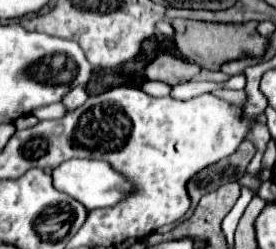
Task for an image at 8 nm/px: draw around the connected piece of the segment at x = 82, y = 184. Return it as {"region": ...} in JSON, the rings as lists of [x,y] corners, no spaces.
{"region":[[[73,158],[73,160],[59,164],[53,170],[53,186],[59,192],[65,192],[71,198],[79,200],[87,210],[115,206],[115,204],[123,202],[127,194],[133,194],[137,190],[135,184],[127,176],[123,176],[121,172],[111,168],[111,164],[107,164],[103,160],[81,160],[81,158]]]}

